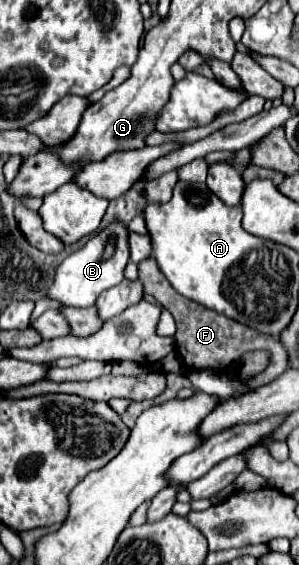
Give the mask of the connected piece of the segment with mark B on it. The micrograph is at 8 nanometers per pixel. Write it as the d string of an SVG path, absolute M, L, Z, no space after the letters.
M113 221L105 229L101 229L95 237L87 241L87 245L75 253L71 253L59 267L55 275L55 283L49 289L47 297L57 299L63 307L93 307L97 297L121 283L125 279L123 271L129 261L129 229L123 221Z

